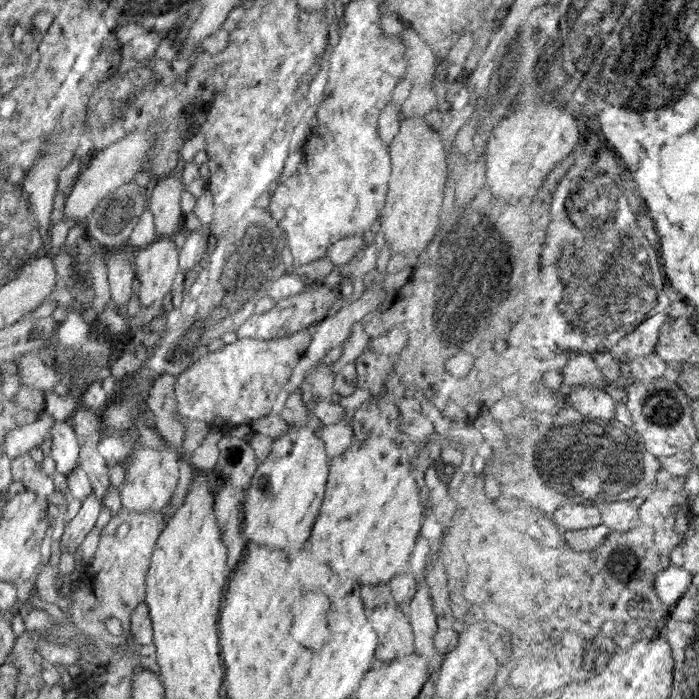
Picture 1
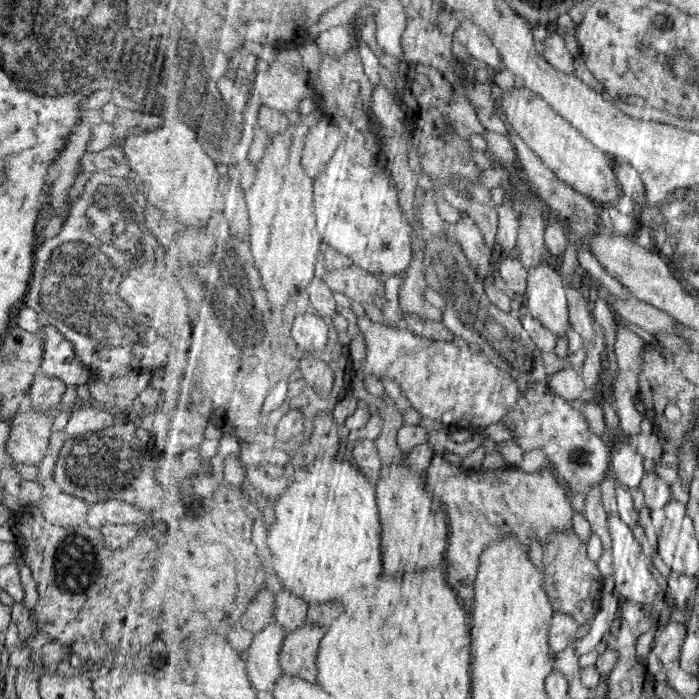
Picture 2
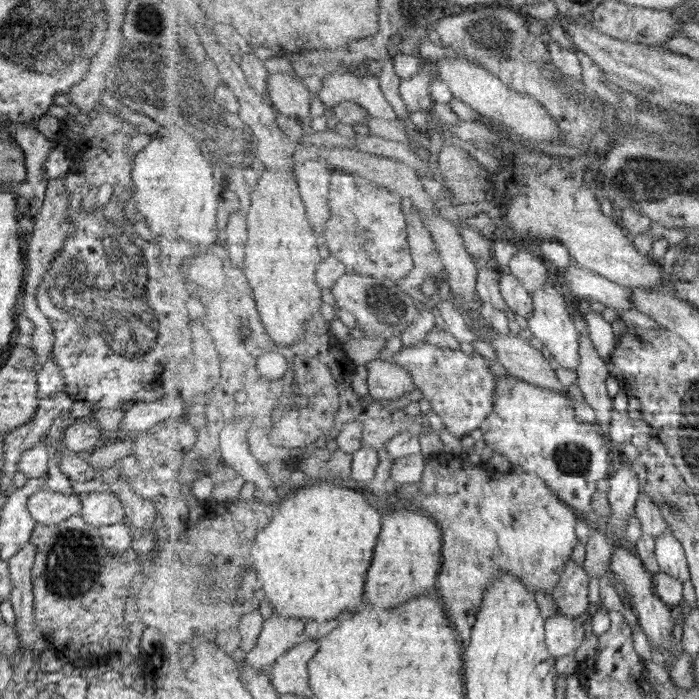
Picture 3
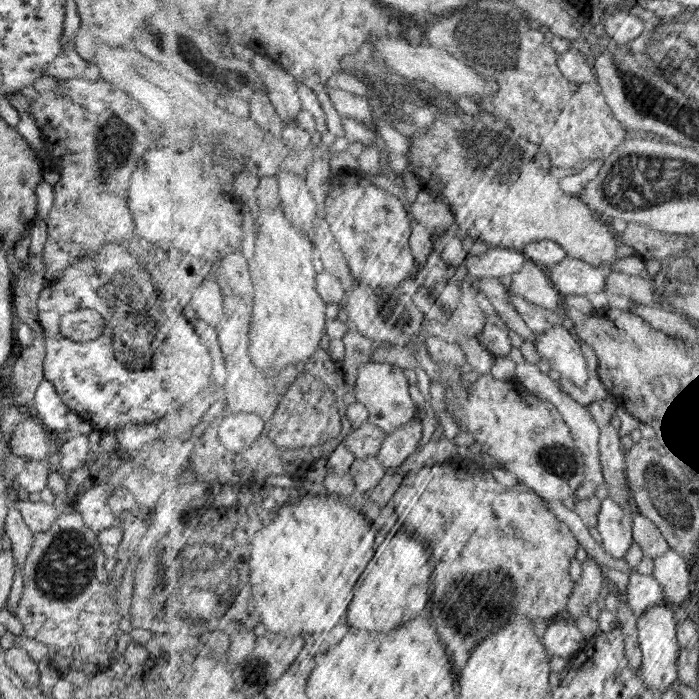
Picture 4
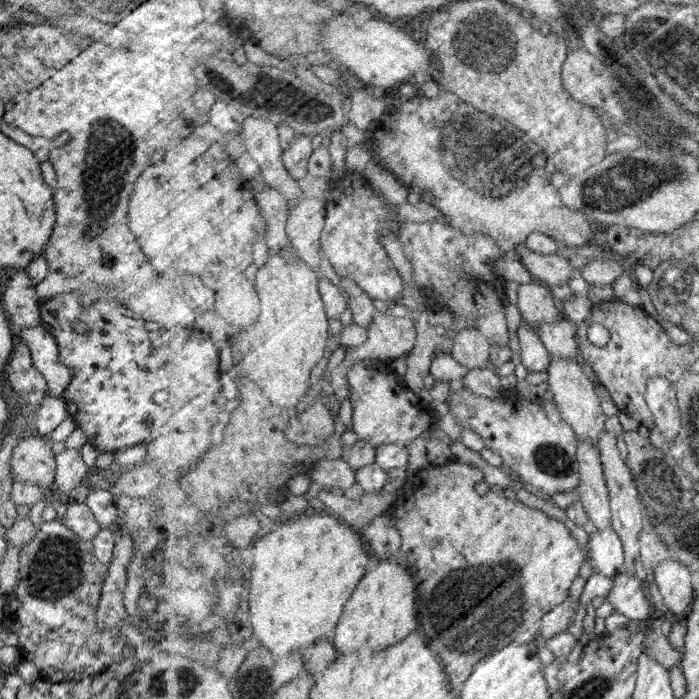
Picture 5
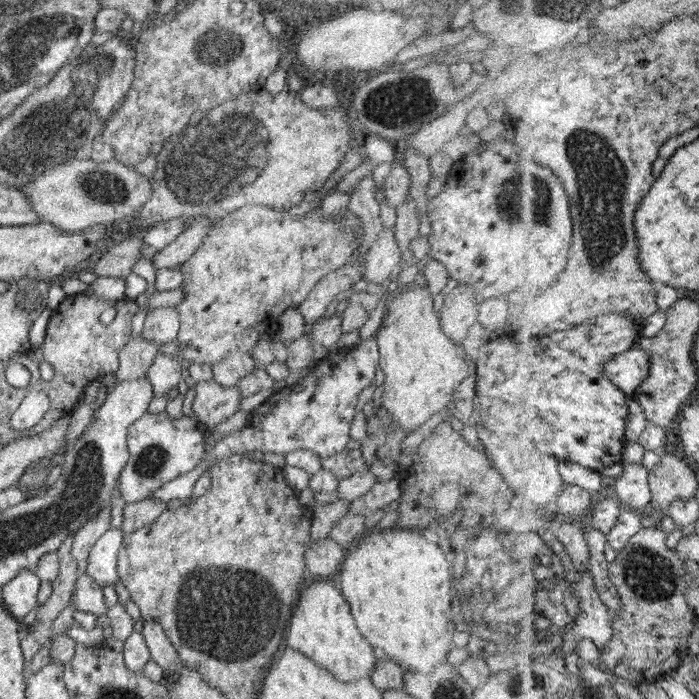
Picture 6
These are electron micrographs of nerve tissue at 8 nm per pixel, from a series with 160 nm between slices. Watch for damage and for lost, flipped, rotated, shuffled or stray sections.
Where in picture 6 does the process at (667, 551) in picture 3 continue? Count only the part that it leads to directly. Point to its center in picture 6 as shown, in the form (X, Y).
(18, 595)

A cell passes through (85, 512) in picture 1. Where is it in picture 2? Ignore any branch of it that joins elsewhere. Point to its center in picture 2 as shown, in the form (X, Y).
(630, 572)

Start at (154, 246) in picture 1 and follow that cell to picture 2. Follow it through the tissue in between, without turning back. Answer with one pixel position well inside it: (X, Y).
(548, 302)

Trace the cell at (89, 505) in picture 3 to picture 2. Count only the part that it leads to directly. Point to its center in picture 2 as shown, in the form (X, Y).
(111, 512)

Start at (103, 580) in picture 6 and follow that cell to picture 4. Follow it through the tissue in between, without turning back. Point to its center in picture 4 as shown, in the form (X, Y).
(615, 525)

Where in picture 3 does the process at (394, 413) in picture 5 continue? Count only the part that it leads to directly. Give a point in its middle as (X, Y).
(387, 380)

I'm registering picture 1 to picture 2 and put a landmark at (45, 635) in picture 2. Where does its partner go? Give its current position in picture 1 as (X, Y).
(653, 635)

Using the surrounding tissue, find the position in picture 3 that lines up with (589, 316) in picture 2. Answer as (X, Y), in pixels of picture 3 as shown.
(589, 316)

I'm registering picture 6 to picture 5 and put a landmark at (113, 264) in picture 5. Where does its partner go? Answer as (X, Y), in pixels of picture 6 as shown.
(585, 264)

